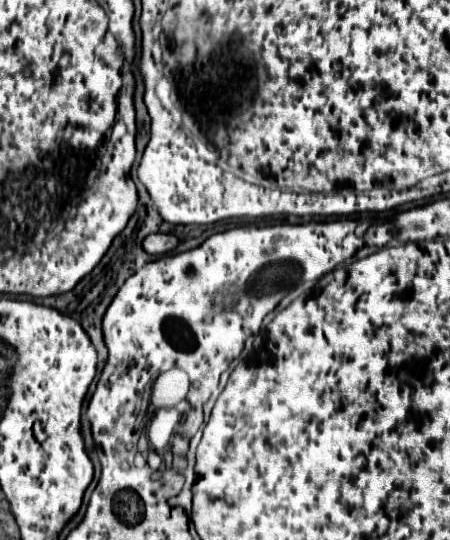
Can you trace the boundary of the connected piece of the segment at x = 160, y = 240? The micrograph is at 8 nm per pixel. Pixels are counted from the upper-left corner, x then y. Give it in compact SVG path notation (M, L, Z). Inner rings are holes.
M150 234L150 236L142 242L144 250L146 250L148 254L152 254L152 256L162 256L162 254L174 250L176 244L178 244L178 238L172 236L172 234Z

